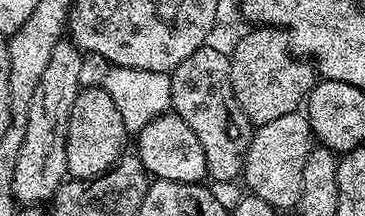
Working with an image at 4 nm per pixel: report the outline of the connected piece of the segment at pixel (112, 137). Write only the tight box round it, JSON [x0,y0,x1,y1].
[65,88,126,179]

